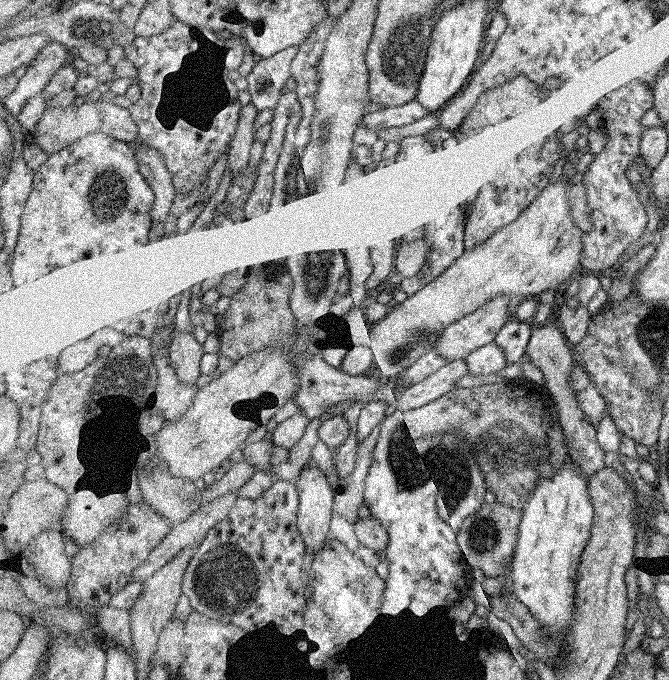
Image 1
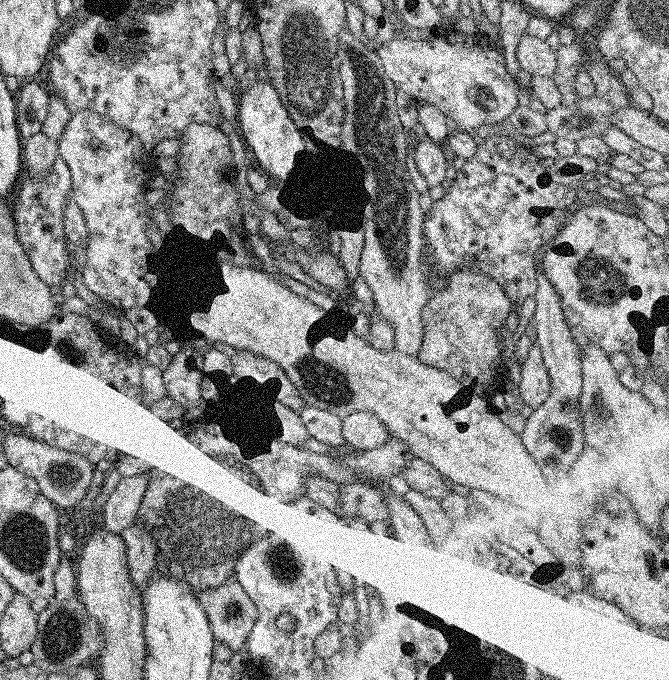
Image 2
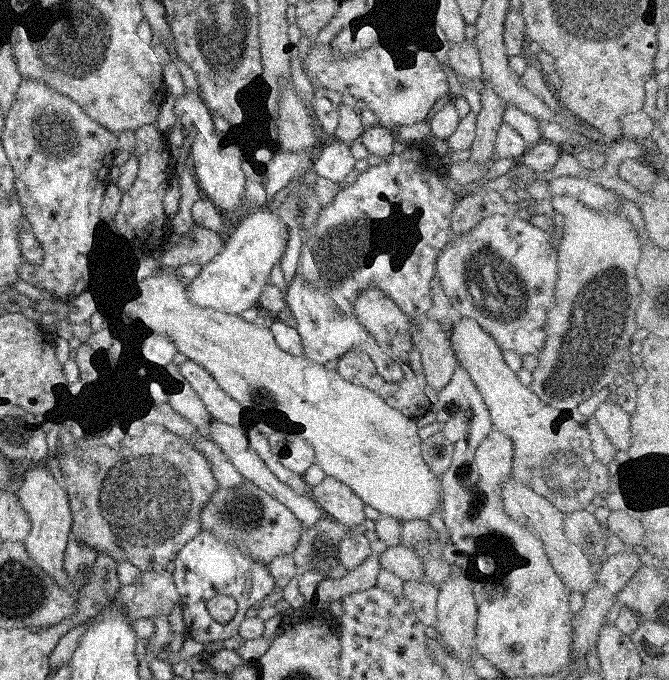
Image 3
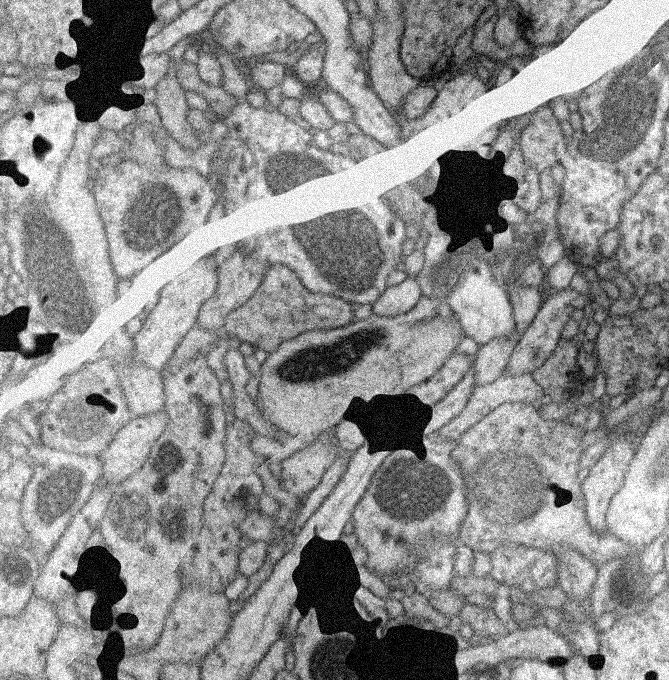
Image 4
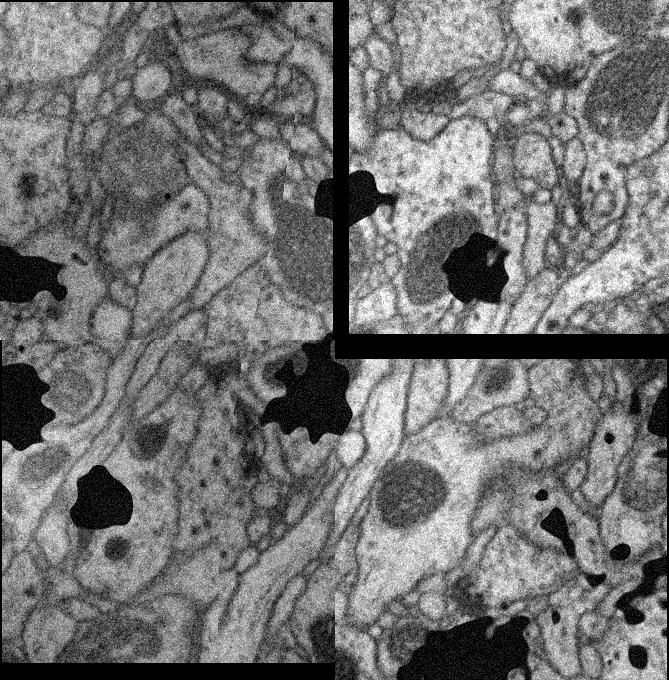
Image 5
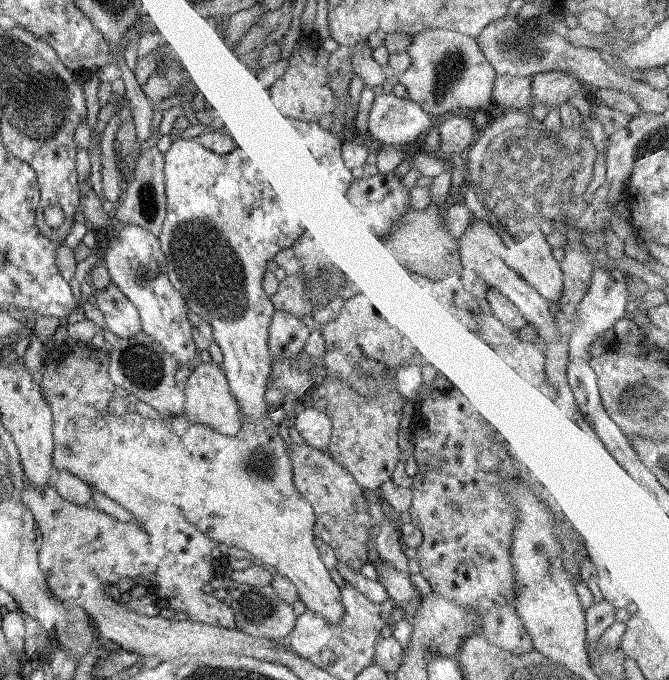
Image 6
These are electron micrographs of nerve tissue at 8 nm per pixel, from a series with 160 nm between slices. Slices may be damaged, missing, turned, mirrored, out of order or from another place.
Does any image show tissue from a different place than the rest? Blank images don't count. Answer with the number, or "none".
none

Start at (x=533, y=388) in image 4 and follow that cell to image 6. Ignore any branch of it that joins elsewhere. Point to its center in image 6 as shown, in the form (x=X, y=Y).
(x=137, y=364)

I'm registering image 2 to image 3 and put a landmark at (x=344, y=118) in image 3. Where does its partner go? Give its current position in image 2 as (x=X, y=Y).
(x=429, y=124)

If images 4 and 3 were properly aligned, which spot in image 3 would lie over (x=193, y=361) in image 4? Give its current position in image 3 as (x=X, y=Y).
(x=454, y=409)

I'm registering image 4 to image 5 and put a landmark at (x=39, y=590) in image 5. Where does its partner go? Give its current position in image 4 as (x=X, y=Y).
(x=61, y=628)

